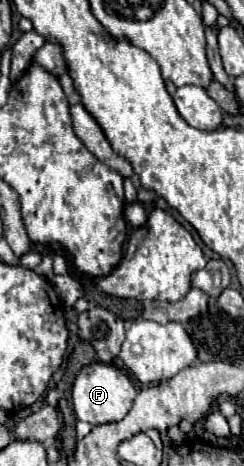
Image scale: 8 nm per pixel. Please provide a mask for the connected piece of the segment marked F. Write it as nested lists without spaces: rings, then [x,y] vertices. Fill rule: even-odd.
[[[92,362],[84,366],[72,386],[72,398],[74,398],[74,414],[78,420],[90,422],[90,424],[106,424],[106,422],[118,422],[122,420],[136,396],[136,388],[130,382],[130,378],[118,370],[114,364],[102,364],[102,362]]]

